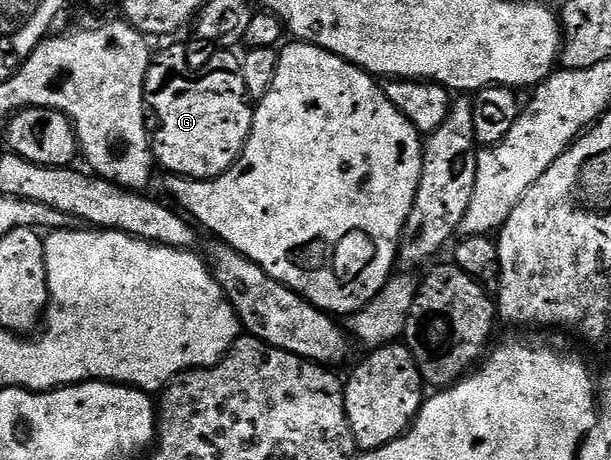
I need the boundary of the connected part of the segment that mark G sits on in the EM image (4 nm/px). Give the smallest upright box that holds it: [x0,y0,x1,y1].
[144,45,254,181]

